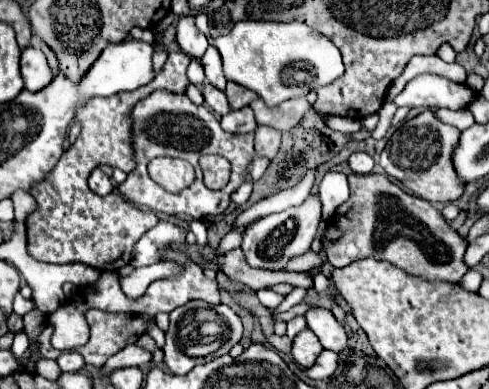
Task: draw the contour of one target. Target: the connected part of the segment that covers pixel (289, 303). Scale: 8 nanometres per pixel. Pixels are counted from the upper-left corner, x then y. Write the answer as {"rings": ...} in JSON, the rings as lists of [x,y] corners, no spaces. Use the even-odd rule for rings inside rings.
{"rings":[[[294,287],[293,290],[285,296],[284,301],[276,309],[270,310],[272,315],[288,311],[291,307],[299,304],[306,296],[306,290],[300,287]]]}

